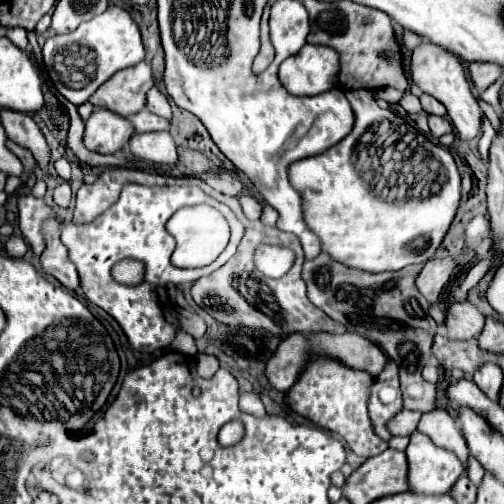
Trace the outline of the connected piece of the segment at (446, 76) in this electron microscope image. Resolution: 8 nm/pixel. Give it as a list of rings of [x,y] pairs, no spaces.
[[[423,42],[421,46],[417,46],[413,50],[413,58],[411,58],[411,80],[429,96],[437,98],[445,108],[447,108],[447,116],[453,122],[453,128],[457,132],[457,138],[463,142],[471,142],[481,134],[483,128],[483,112],[479,110],[479,104],[475,100],[475,96],[471,94],[471,82],[465,74],[465,68],[461,64],[461,60],[439,48],[437,44],[431,42]]]

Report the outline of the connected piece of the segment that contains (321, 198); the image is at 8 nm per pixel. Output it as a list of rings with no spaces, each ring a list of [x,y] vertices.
[[[363,88],[347,90],[345,96],[355,112],[353,130],[329,150],[317,156],[297,160],[289,166],[289,180],[303,194],[305,222],[319,236],[323,250],[331,254],[333,260],[339,260],[341,264],[347,264],[351,268],[357,268],[363,272],[387,272],[387,270],[401,270],[411,264],[423,264],[429,258],[433,258],[433,254],[441,246],[443,238],[451,228],[451,222],[455,220],[455,214],[461,202],[461,178],[459,178],[455,160],[445,146],[429,142],[413,126],[409,126],[407,132],[395,130],[393,126],[399,126],[399,124],[405,126],[403,118],[397,118],[395,114],[391,114],[391,120],[387,120],[387,110],[381,110],[371,100],[369,90],[363,90]]]

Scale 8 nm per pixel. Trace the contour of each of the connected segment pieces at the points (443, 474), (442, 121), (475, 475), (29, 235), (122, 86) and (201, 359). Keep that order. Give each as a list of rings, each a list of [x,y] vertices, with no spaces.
[[[421,432],[411,434],[405,454],[409,460],[409,486],[419,494],[445,494],[465,472],[453,452],[437,448]]]
[[[429,116],[429,128],[431,128],[431,134],[435,138],[439,138],[441,134],[453,130],[451,124],[449,124],[449,120],[447,118],[439,118],[439,116]]]
[[[469,456],[469,460],[467,460],[467,476],[469,476],[475,484],[479,484],[481,478],[483,478],[483,474],[485,474],[483,466],[475,460],[475,456]]]
[[[21,194],[17,198],[19,208],[19,230],[23,232],[30,252],[40,257],[45,250],[45,236],[41,232],[43,220],[53,218],[55,212],[45,204],[43,198],[35,198],[33,194]]]
[[[143,60],[111,76],[111,80],[107,80],[107,84],[103,84],[103,88],[99,88],[99,92],[95,92],[95,96],[91,96],[89,102],[95,108],[107,108],[127,118],[143,110],[145,96],[151,86],[155,86],[153,70]]]
[[[197,354],[197,374],[201,378],[211,378],[219,368],[219,362],[215,356],[209,354]]]

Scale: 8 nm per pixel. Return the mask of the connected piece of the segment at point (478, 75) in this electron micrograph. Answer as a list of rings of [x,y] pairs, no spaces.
[[[473,62],[469,66],[469,74],[471,74],[475,88],[479,92],[483,92],[503,74],[503,68],[497,66],[497,64],[489,64],[489,62]]]

